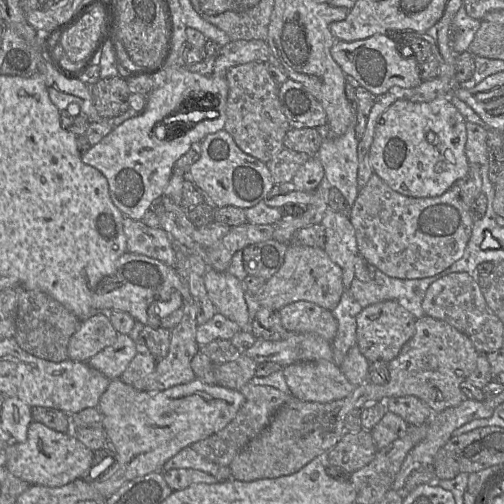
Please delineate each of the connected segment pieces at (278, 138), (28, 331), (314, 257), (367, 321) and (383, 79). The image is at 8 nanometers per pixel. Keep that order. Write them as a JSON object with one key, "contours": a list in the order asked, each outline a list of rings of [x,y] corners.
{"contours":[[[[263,62],[232,67],[225,78],[228,97],[224,130],[245,154],[266,164],[284,148],[284,137],[291,129],[278,97],[280,85],[271,78],[267,64]]],[[[19,290],[17,329],[15,339],[18,345],[29,354],[52,362],[69,359],[68,344],[77,331],[81,320],[68,308],[50,295],[37,291]]],[[[288,245],[283,264],[265,282],[256,299],[260,306],[276,311],[301,300],[331,311],[338,305],[344,291],[342,269],[329,258],[323,248]]],[[[386,300],[369,305],[356,318],[356,344],[371,363],[376,360],[391,361],[402,346],[414,335],[416,318],[395,300]]],[[[382,34],[352,42],[336,41],[331,48],[331,56],[348,79],[352,79],[357,86],[367,89],[376,97],[386,93],[393,86],[414,88],[422,83],[414,55],[402,57],[400,42]]]]}

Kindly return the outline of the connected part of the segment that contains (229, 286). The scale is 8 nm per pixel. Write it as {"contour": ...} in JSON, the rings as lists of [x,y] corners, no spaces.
{"contour":[[[208,269],[204,284],[216,313],[237,323],[241,331],[250,331],[251,320],[242,281],[227,271]]]}

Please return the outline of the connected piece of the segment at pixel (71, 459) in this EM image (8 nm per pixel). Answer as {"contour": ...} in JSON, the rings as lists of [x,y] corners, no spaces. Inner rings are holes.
{"contour":[[[32,421],[25,442],[7,444],[5,466],[14,476],[30,485],[61,487],[83,478],[92,463],[93,455],[94,451],[81,443],[73,433],[57,432],[40,422]]]}

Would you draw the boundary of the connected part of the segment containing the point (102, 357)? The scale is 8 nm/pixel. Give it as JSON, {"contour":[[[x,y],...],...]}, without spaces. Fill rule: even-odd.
{"contour":[[[118,333],[116,341],[88,361],[88,365],[109,380],[118,379],[137,352],[136,341],[128,334]]]}

